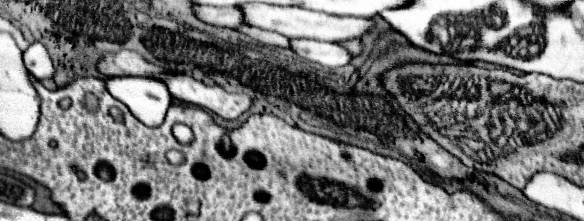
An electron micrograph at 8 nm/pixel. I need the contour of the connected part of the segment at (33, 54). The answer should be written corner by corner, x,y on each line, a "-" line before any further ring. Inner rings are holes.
40,42
32,43
23,53
23,62
26,69
41,82
53,78
55,68
45,46

